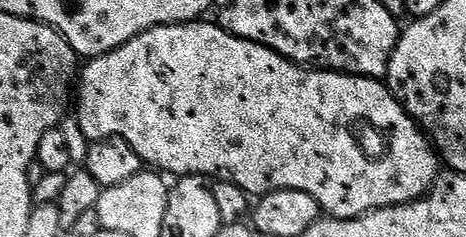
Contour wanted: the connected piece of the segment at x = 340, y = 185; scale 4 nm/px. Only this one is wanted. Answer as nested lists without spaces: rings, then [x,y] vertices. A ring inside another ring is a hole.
[[[200,19],[181,25],[159,25],[148,33],[142,33],[140,37],[134,37],[112,53],[106,53],[104,57],[92,57],[86,62],[77,81],[77,118],[81,131],[91,143],[120,137],[122,141],[129,143],[129,147],[133,147],[133,151],[137,151],[137,155],[141,155],[141,159],[152,170],[162,171],[164,174],[175,173],[176,178],[206,177],[237,183],[237,187],[241,187],[249,195],[276,193],[286,189],[305,191],[305,195],[313,195],[313,199],[317,199],[320,210],[328,218],[337,221],[351,221],[354,217],[374,213],[377,209],[387,209],[391,205],[407,205],[430,194],[441,172],[440,158],[427,134],[403,110],[401,103],[382,80],[296,65],[288,57],[282,57],[269,47],[235,37],[222,24],[206,25],[205,22],[206,20]]]

